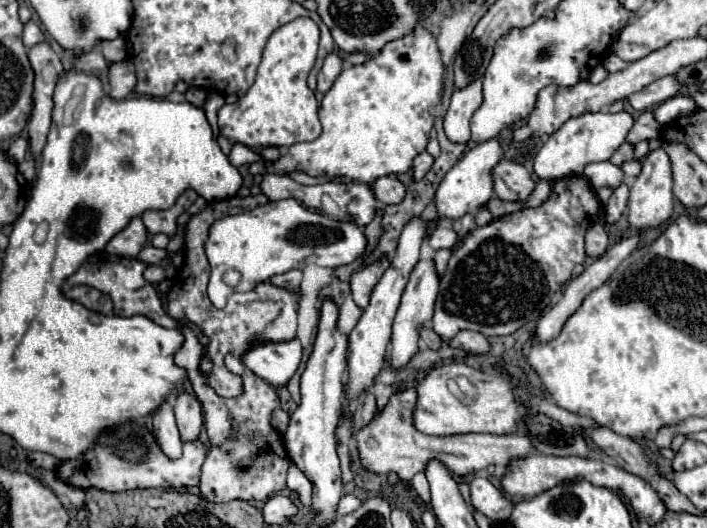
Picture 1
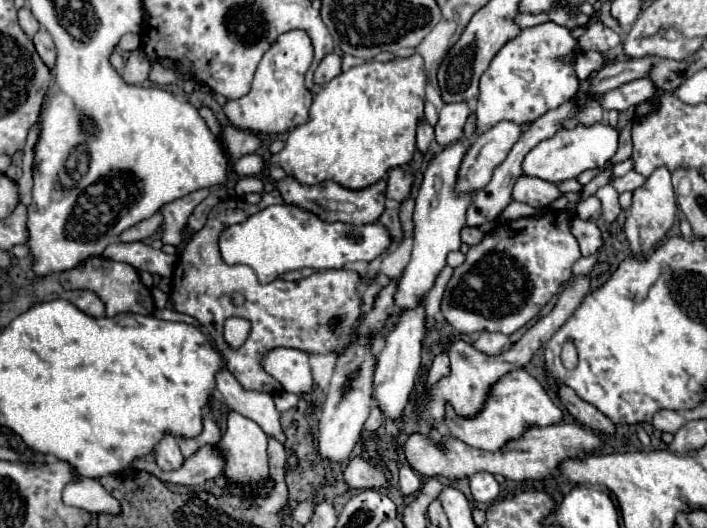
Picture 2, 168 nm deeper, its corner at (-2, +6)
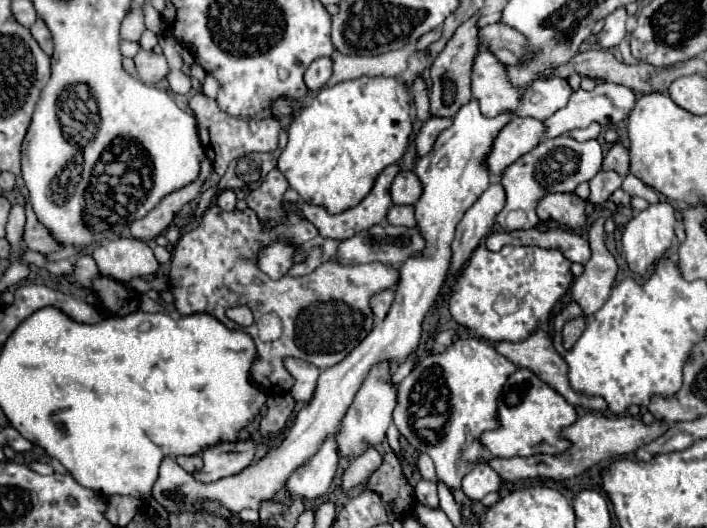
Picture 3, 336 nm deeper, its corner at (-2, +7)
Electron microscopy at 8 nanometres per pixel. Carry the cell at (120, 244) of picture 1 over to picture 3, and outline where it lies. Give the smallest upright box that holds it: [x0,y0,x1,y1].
[131,160,211,240]

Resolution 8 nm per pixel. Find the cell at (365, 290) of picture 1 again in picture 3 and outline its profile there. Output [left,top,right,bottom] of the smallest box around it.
[371,290,395,320]

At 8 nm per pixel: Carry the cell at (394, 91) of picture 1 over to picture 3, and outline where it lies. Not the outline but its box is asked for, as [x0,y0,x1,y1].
[277,76,413,214]

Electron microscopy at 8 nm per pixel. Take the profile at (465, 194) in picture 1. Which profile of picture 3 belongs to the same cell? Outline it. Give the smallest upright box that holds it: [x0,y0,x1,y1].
[485,116,543,176]

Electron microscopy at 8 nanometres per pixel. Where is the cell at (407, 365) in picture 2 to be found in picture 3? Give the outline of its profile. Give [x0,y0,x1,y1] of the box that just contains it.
[337,360,397,458]

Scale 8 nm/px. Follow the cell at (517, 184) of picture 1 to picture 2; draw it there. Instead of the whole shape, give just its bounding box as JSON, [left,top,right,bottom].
[513,175,563,209]

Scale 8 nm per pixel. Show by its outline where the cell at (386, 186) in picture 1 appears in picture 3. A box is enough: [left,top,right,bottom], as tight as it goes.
[391,172,421,204]

